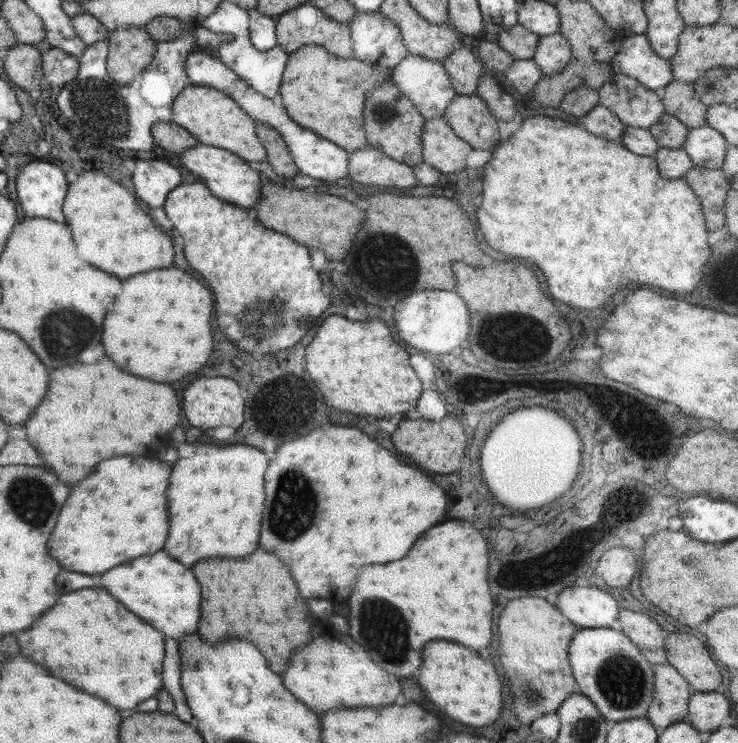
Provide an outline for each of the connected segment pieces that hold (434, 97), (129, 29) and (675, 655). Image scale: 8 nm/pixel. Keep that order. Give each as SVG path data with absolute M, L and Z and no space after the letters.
M407 55L392 69L391 80L403 95L413 103L417 112L425 119L443 116L445 109L455 97L449 77L439 62L420 57L419 55Z
M129 25L108 33L106 73L112 81L126 85L153 61L155 43L143 27Z
M671 634L664 644L667 662L687 681L692 692L713 692L721 684L721 672L705 646L689 634Z

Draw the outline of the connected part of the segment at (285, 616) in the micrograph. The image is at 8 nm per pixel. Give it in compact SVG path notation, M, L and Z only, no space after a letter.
M255 550L255 554L241 560L205 560L193 568L195 580L201 586L201 618L196 632L201 641L209 645L219 640L239 638L253 642L253 646L269 662L269 670L281 676L287 670L287 658L293 648L311 641L311 614L297 594L295 582L283 562L277 556Z

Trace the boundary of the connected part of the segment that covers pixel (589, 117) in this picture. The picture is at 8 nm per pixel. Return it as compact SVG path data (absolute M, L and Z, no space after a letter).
M597 104L580 119L589 134L619 142L624 124L608 108Z

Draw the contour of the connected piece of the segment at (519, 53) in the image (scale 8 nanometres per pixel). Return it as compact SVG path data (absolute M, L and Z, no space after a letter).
M515 23L511 28L498 33L497 44L514 59L529 60L533 58L537 48L538 37Z

